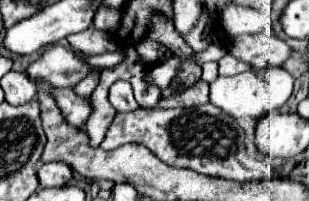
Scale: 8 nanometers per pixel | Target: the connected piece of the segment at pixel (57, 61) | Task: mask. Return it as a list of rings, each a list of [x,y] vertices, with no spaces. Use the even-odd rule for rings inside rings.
[[[49,46],[39,60],[35,60],[27,74],[37,80],[41,78],[45,84],[57,88],[57,86],[75,86],[85,76],[89,76],[95,68],[89,66],[81,56],[77,56],[67,46]]]

